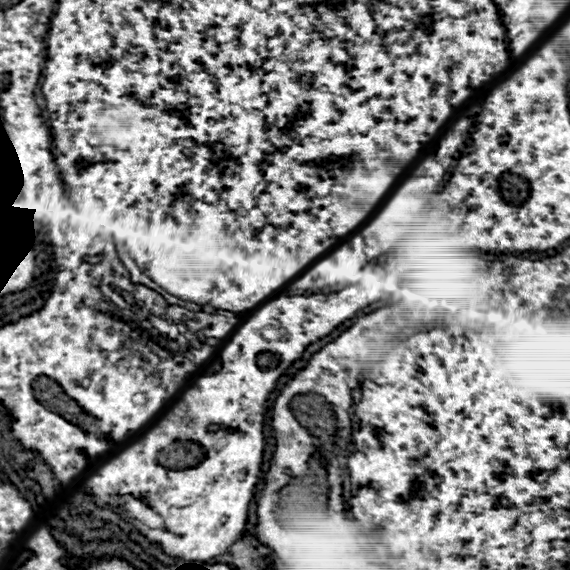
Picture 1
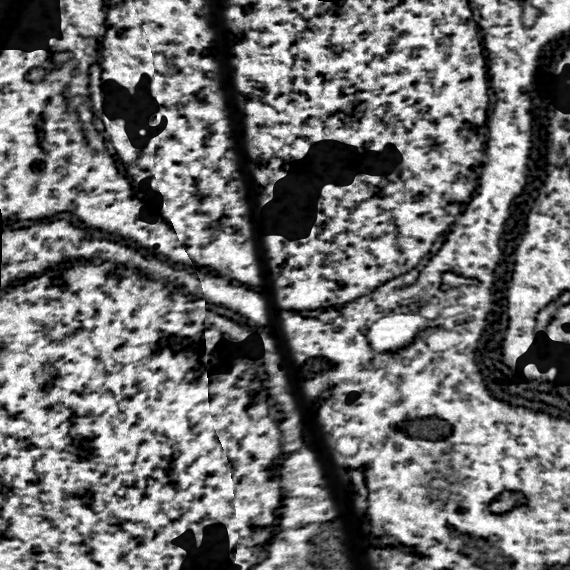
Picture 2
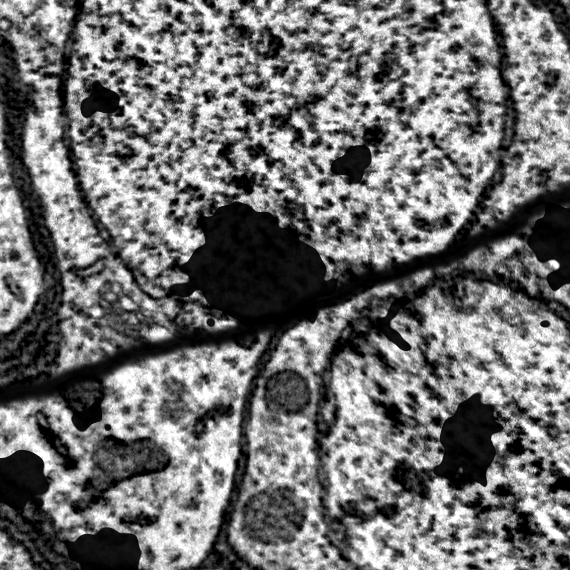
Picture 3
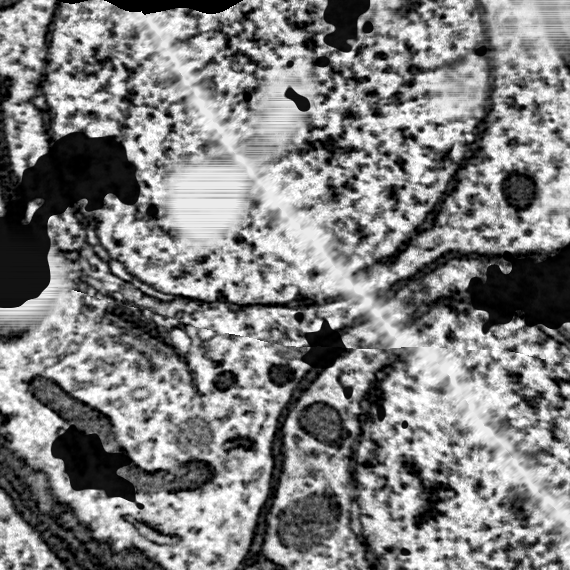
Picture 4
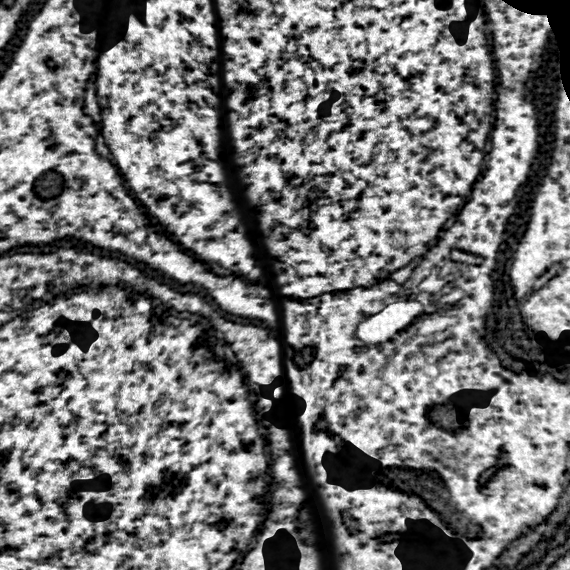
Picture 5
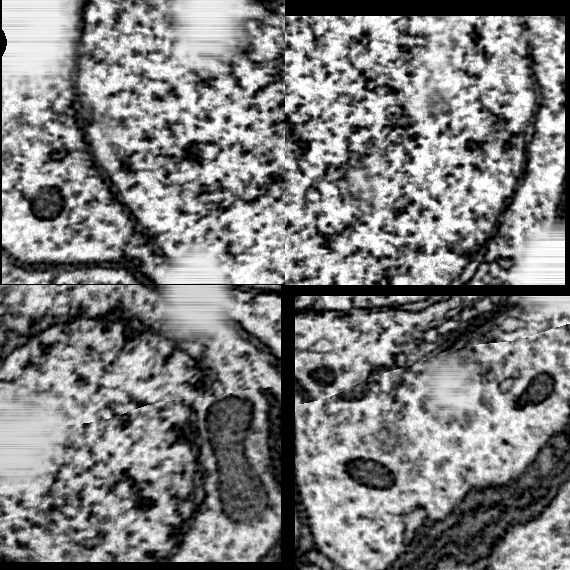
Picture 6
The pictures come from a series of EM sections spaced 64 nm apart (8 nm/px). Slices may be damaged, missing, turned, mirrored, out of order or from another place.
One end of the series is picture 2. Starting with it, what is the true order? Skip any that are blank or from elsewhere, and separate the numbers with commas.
2, 5, 3, 4, 1, 6

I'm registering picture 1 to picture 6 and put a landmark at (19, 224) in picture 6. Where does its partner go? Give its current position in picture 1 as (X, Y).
(544, 214)

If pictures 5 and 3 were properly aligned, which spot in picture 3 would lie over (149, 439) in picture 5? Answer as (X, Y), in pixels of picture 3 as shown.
(428, 429)

